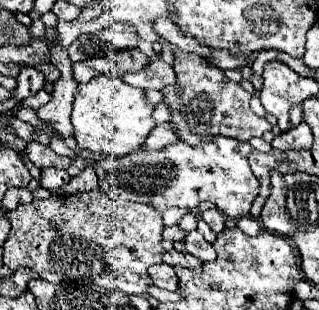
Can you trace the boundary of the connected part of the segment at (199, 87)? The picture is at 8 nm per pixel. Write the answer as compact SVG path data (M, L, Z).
M178 53L174 59L176 85L166 87L162 93L166 97L166 105L172 111L172 125L178 133L178 139L188 141L190 145L198 145L206 141L206 135L224 135L238 141L248 141L252 137L262 137L272 125L258 117L250 109L252 95L242 89L240 83L230 81L222 69L210 67L196 53Z

